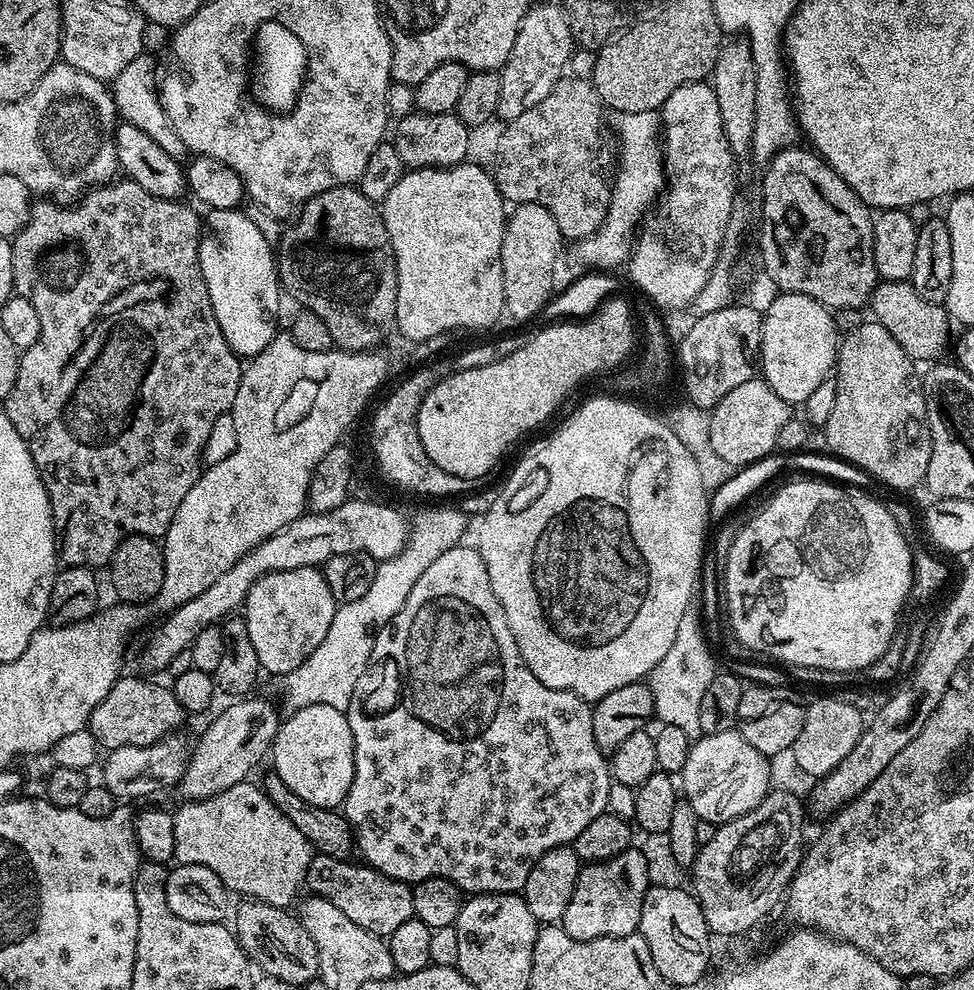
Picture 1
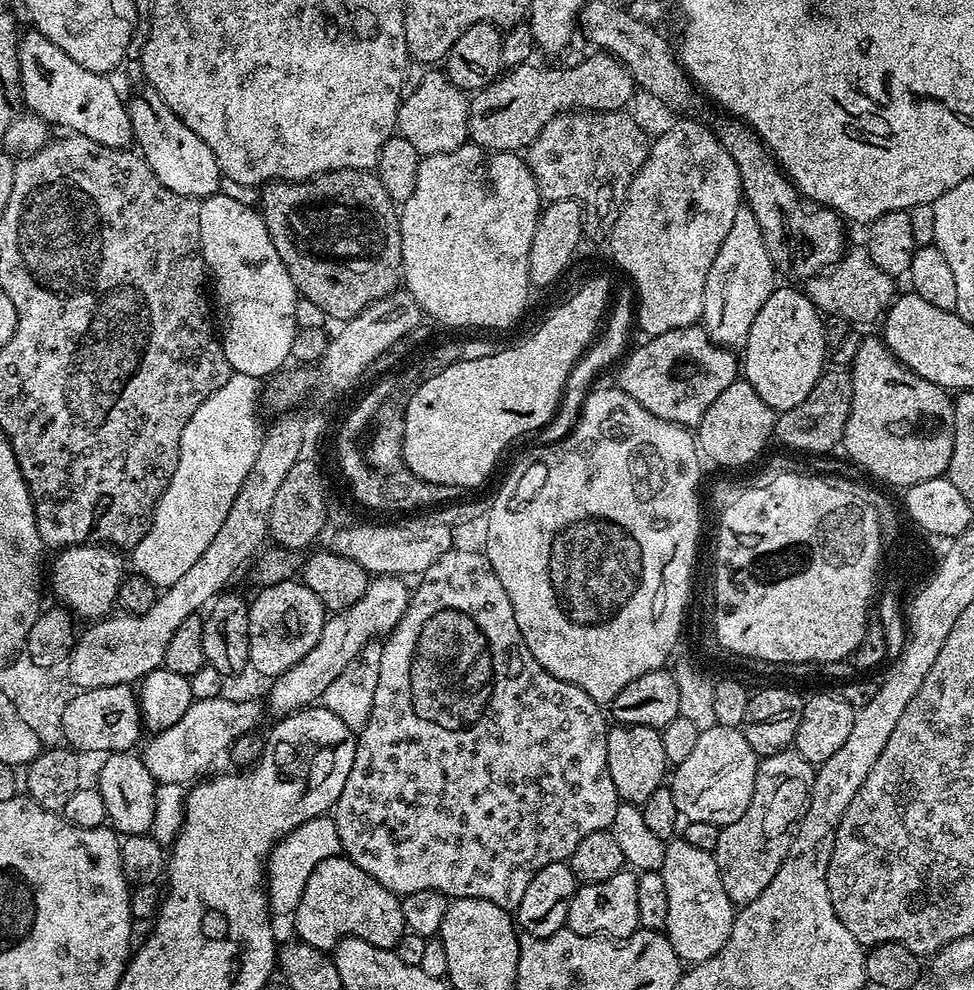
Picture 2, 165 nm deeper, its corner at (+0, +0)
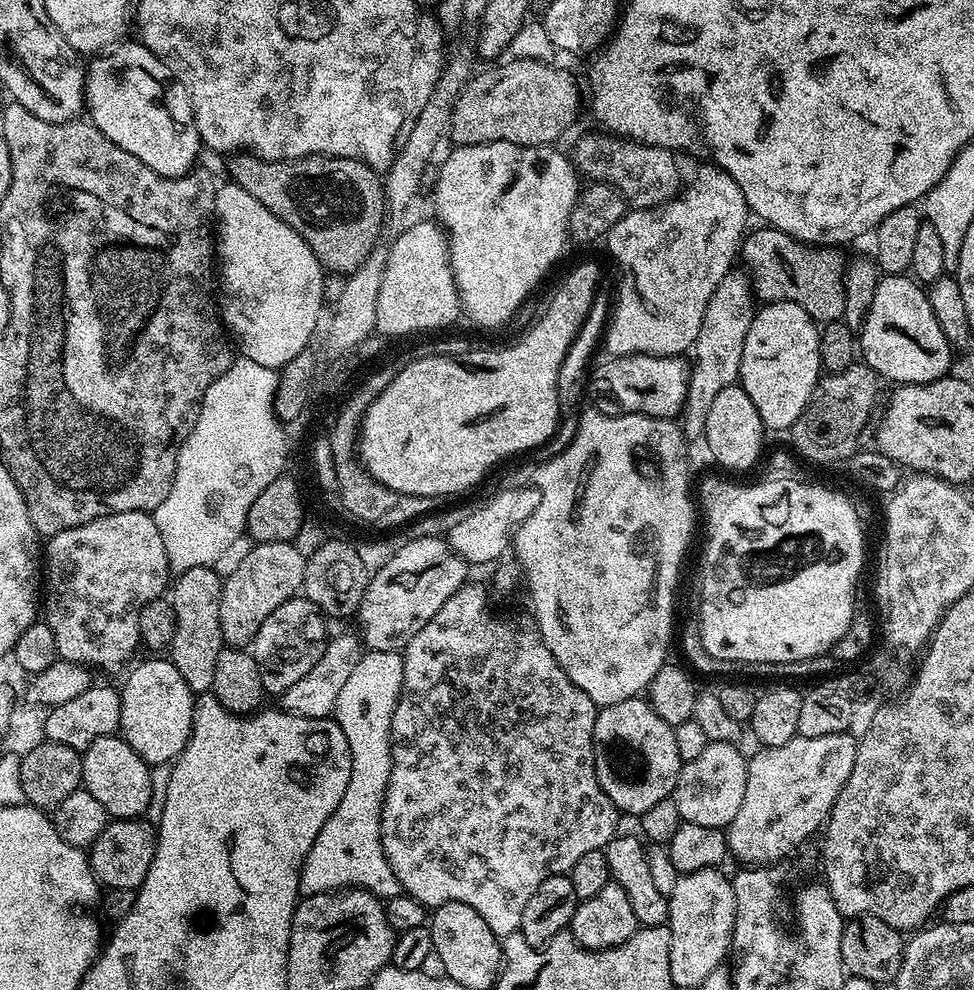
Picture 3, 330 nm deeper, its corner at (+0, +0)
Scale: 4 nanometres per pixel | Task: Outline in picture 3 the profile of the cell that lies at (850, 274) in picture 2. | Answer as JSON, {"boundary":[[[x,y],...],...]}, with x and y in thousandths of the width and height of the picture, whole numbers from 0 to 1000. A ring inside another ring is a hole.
{"boundary":[[[780,228],[777,234],[769,233],[762,243],[762,263],[764,259],[765,265],[768,266],[766,274],[772,285],[775,302],[780,305],[810,303],[823,309],[823,313],[828,313],[828,317],[832,317],[839,325],[861,324],[867,318],[869,259],[862,255],[866,254],[857,249],[843,251],[824,246],[822,242],[816,242],[806,234],[787,228]]]}

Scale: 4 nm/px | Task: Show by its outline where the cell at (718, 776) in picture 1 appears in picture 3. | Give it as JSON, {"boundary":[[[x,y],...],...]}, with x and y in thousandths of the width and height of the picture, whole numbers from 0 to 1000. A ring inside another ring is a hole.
{"boundary":[[[732,747],[717,766],[699,771],[692,807],[701,831],[717,830],[717,834],[746,837],[754,822],[758,822],[758,814],[762,814],[766,802],[768,768],[756,755],[755,751]]]}

